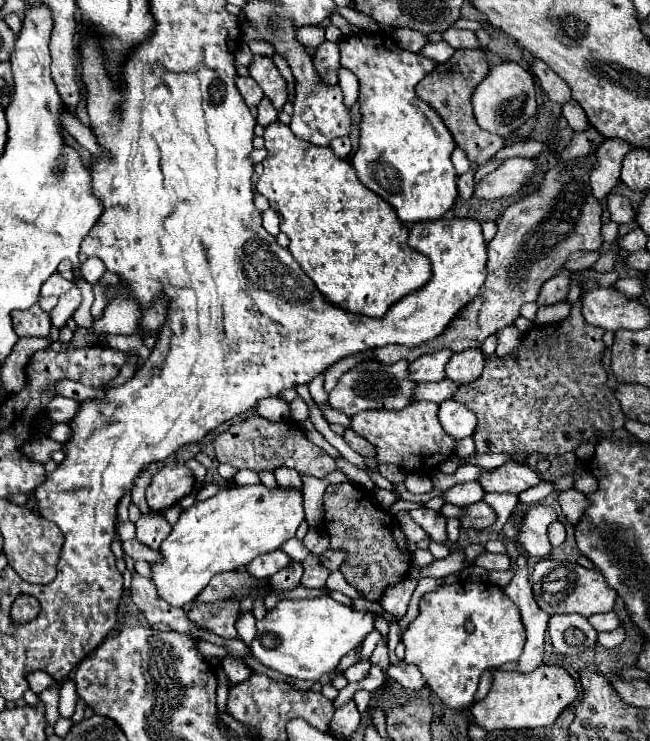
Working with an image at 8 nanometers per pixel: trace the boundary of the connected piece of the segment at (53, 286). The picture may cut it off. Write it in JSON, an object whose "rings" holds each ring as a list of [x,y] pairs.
{"rings":[[[54,273],[54,275],[42,285],[40,295],[42,295],[42,297],[48,297],[48,295],[56,295],[56,297],[60,297],[60,295],[66,293],[72,285],[74,285],[72,281],[66,281],[60,273]]]}

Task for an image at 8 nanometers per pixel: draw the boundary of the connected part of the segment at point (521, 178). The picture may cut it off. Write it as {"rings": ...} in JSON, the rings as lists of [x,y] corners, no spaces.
{"rings":[[[506,159],[502,167],[488,173],[482,181],[474,185],[474,197],[476,199],[498,199],[506,195],[514,195],[520,191],[522,185],[530,181],[530,177],[536,173],[536,161],[534,159]]]}

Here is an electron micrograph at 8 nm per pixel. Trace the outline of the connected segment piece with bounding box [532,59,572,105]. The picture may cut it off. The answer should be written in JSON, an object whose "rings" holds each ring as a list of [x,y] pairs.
{"rings":[[[534,59],[532,71],[534,71],[534,75],[540,79],[542,91],[548,95],[550,101],[560,103],[560,105],[564,105],[564,103],[570,101],[572,91],[570,91],[570,87],[568,87],[568,83],[566,83],[562,77],[558,77],[542,59]]]}

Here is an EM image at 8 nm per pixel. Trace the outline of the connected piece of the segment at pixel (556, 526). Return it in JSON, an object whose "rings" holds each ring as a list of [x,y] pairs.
{"rings":[[[554,521],[550,527],[548,527],[548,537],[550,537],[550,543],[552,547],[558,547],[564,539],[566,539],[566,531],[564,531],[564,525],[560,521]]]}

